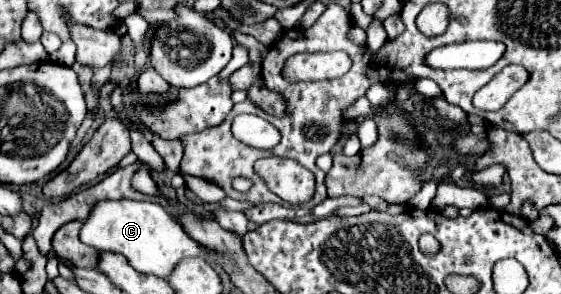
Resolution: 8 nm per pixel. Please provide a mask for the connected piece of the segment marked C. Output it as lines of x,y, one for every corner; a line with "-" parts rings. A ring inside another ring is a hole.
102,200
98,202
88,218
82,222
80,240
96,250
110,250
124,254
134,270
142,274
154,274
168,278
176,262
188,256
200,256
214,260
214,254
194,242
184,228
156,202
138,202
138,200

